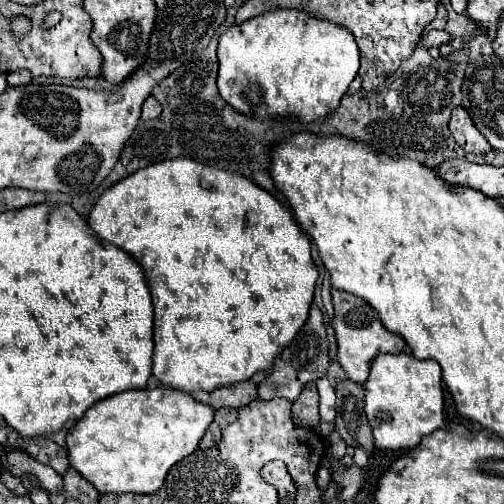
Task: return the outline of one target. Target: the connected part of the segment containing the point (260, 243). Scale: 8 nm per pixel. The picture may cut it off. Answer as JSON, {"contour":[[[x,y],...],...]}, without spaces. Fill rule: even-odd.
{"contour":[[[174,158],[152,164],[148,168],[136,170],[134,174],[118,180],[114,186],[104,190],[94,208],[88,214],[88,226],[96,232],[96,236],[104,242],[110,242],[130,254],[144,270],[146,284],[150,286],[152,304],[154,304],[154,356],[152,356],[152,374],[164,386],[182,390],[182,392],[198,392],[198,390],[216,390],[220,386],[228,386],[234,382],[250,380],[254,372],[268,370],[272,360],[292,342],[296,332],[308,318],[308,310],[314,296],[314,286],[318,278],[318,270],[310,256],[308,236],[294,222],[288,208],[284,208],[272,194],[256,186],[244,176],[230,174],[192,158]]]}

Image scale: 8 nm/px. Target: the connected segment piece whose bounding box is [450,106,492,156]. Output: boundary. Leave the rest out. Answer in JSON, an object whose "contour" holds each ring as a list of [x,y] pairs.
{"contour":[[[462,106],[452,110],[450,132],[452,132],[456,144],[462,146],[466,152],[472,152],[476,156],[486,156],[492,150],[488,140],[476,130],[476,126],[472,124],[468,112]]]}

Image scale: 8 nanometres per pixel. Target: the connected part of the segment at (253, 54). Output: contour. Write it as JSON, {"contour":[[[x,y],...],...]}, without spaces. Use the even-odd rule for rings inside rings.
{"contour":[[[272,10],[256,18],[246,20],[240,26],[228,28],[220,36],[218,44],[218,90],[226,104],[244,116],[254,116],[260,120],[296,120],[300,124],[310,124],[318,118],[330,116],[342,96],[346,94],[350,82],[356,78],[360,68],[360,52],[354,36],[326,20],[316,20],[302,10]]]}

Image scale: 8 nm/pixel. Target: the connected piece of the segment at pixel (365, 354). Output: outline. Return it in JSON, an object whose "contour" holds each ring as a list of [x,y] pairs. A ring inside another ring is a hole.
{"contour":[[[332,290],[332,304],[334,304],[332,328],[338,342],[338,362],[352,382],[362,384],[366,382],[370,364],[378,354],[400,354],[406,342],[398,334],[388,332],[382,326],[376,310],[370,304],[366,304],[362,298],[348,292]]]}

